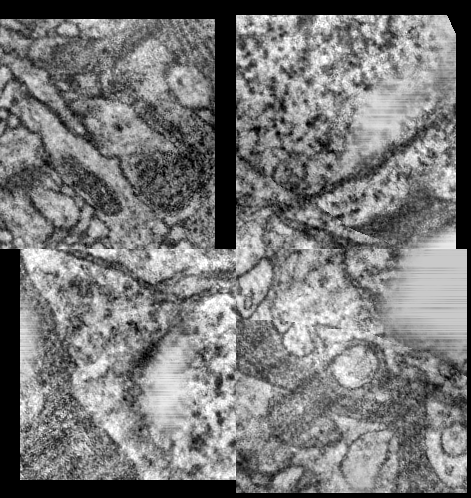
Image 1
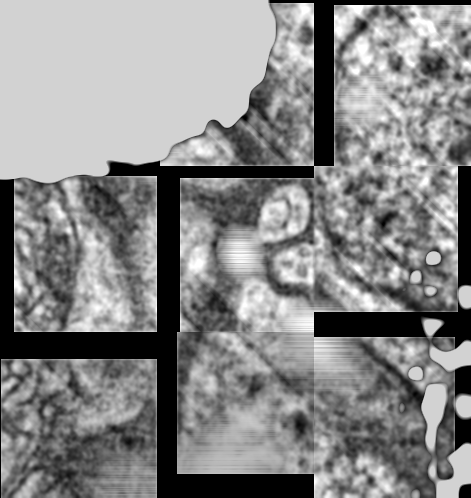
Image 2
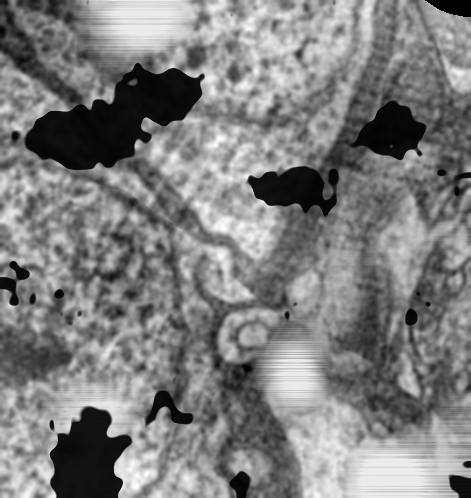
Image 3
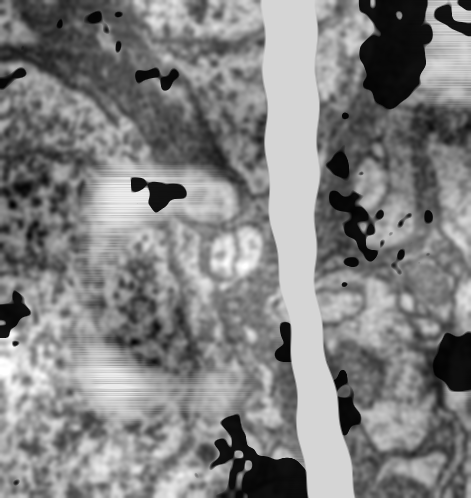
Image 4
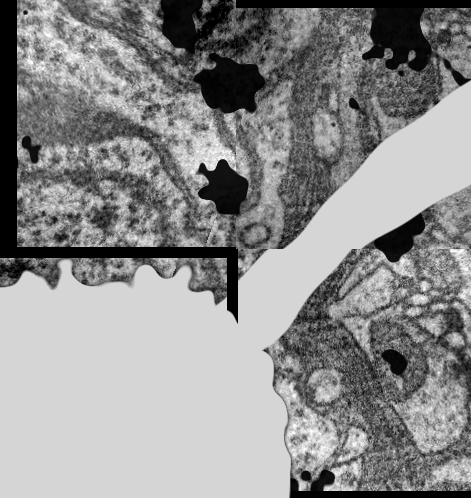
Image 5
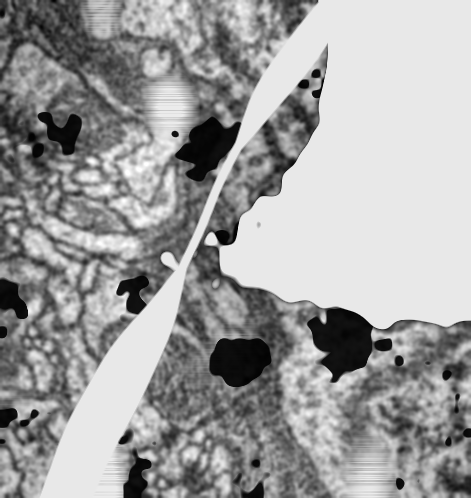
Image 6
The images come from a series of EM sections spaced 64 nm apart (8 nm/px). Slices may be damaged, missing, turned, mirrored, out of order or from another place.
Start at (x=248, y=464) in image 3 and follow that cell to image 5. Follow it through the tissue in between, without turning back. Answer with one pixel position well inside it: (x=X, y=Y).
(x=326, y=386)

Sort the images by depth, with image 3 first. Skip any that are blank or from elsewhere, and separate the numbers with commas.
3, 2, 4, 1, 5, 6

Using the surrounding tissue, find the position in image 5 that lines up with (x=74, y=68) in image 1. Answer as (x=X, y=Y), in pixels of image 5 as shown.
(x=453, y=258)

